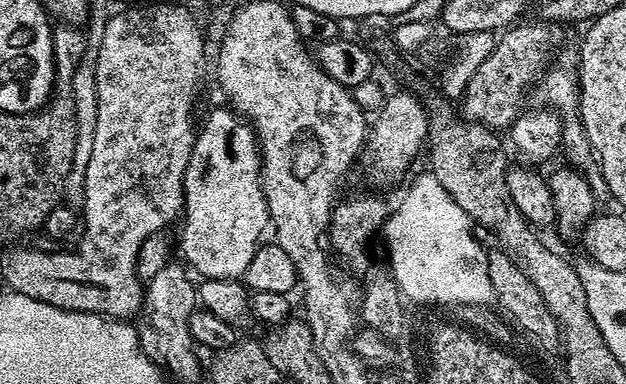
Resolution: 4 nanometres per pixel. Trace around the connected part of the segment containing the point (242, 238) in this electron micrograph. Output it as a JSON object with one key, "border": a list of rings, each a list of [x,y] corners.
{"border":[[[224,108],[215,110],[198,127],[195,142],[191,146],[189,164],[183,181],[183,255],[182,261],[200,279],[226,278],[242,279],[245,268],[249,268],[249,260],[259,251],[264,241],[263,233],[269,230],[267,198],[263,194],[263,159],[259,148],[259,140],[251,123],[239,117],[234,110]]]}

